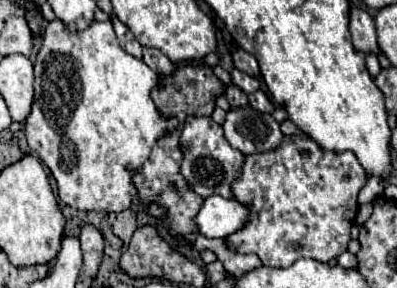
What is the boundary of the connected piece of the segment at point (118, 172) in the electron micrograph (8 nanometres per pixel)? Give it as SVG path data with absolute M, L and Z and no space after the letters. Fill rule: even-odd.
M57 19L47 23L47 27L43 31L43 45L41 45L41 49L37 53L37 61L35 61L35 99L33 99L31 113L25 119L25 137L27 137L27 143L29 143L31 151L35 151L41 157L41 161L51 169L51 173L53 173L57 185L59 185L59 199L65 205L81 209L81 211L113 211L113 213L119 213L119 211L129 209L133 197L137 195L137 189L135 189L131 177L147 161L147 157L149 157L151 147L155 145L155 141L161 139L167 133L177 131L177 125L179 125L175 117L165 117L163 113L159 113L159 109L151 101L151 89L155 85L157 85L157 73L153 69L149 69L147 65L143 65L143 61L131 57L129 53L125 53L119 47L111 21L105 21L105 23L95 21L89 29L79 31L79 33L67 33L67 29L63 29L63 23L57 21Z

